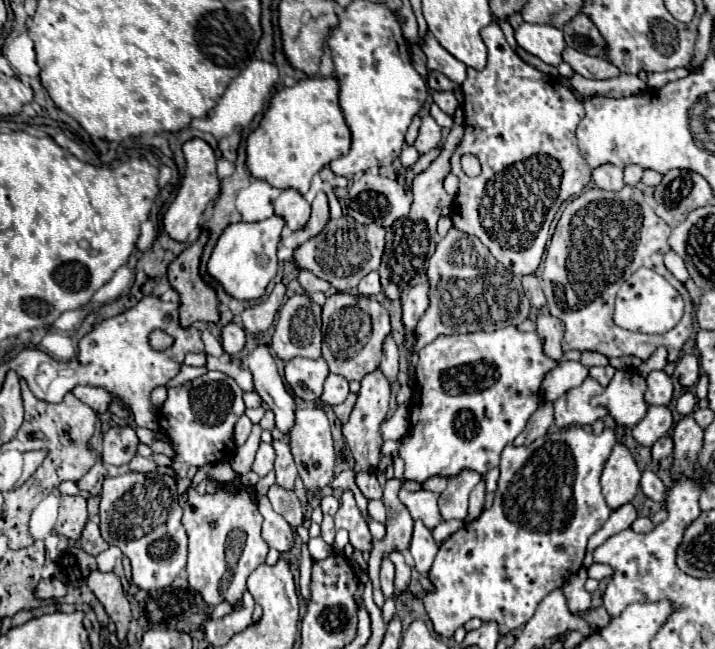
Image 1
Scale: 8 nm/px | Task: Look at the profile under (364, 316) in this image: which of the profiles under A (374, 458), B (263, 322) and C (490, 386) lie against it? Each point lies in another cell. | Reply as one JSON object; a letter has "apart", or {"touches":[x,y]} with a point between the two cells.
{"A":{"touches":[369,372]},"B":"apart","C":"apart"}

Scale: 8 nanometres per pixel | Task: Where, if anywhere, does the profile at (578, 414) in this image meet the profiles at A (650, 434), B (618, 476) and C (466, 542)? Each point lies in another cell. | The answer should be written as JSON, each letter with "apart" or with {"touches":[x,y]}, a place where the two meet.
{"A":"apart","B":"apart","C":{"touches":[572,425]}}

